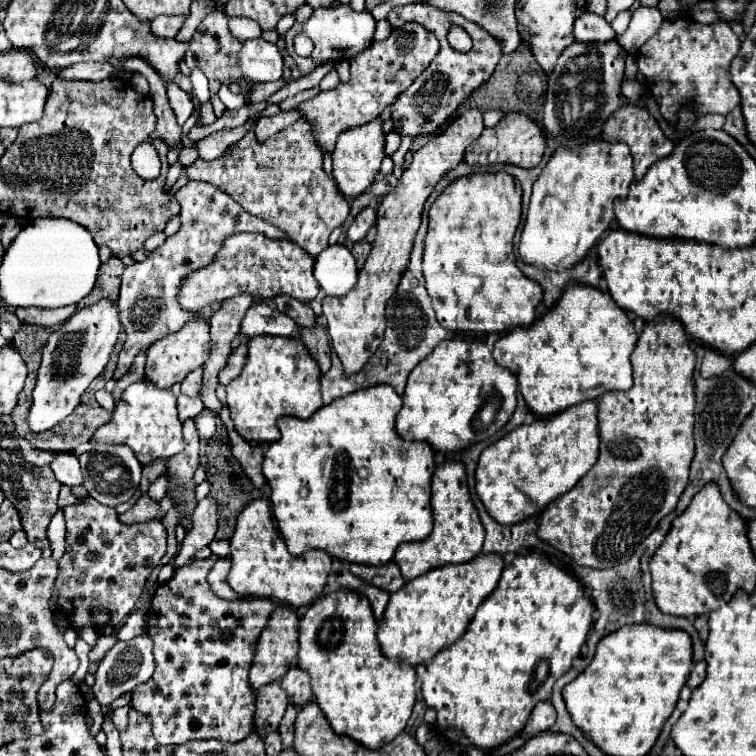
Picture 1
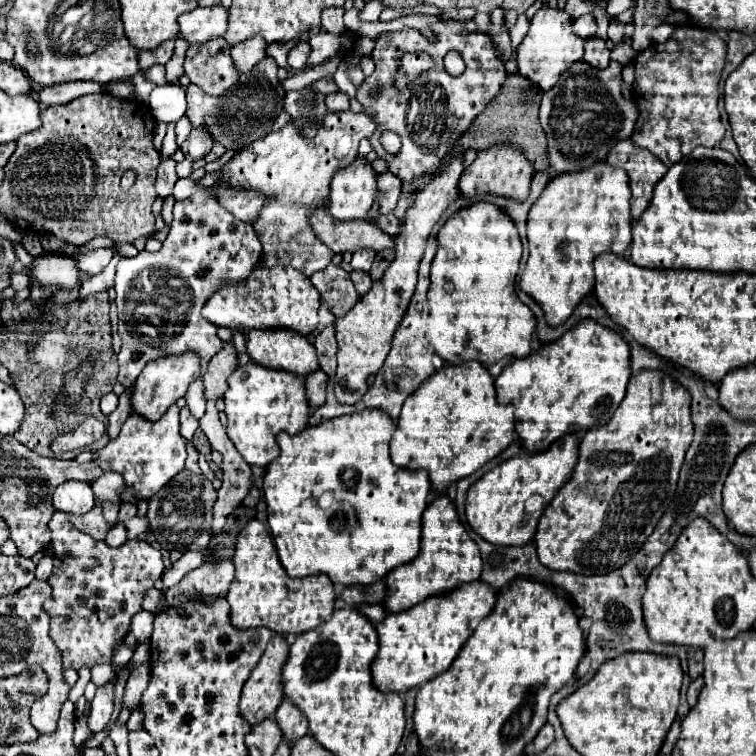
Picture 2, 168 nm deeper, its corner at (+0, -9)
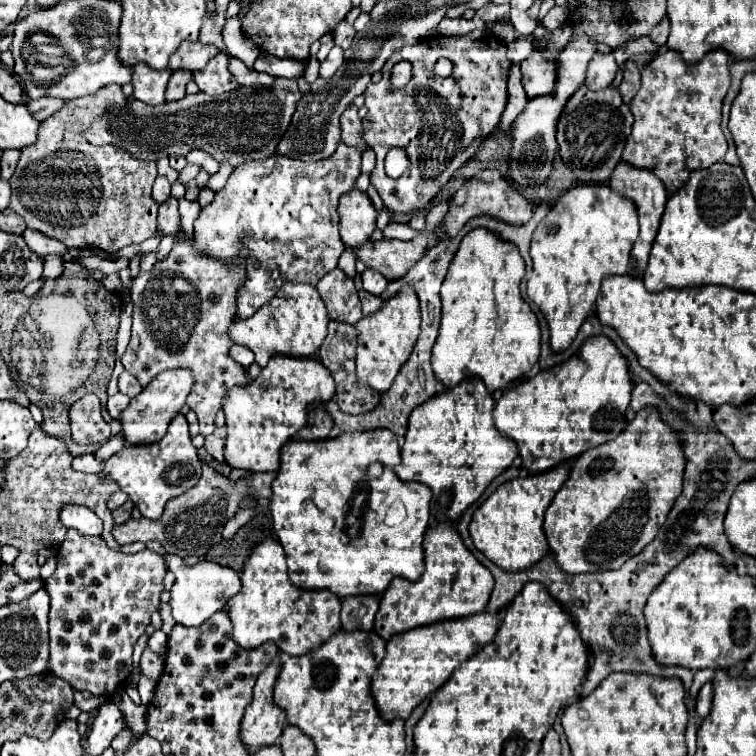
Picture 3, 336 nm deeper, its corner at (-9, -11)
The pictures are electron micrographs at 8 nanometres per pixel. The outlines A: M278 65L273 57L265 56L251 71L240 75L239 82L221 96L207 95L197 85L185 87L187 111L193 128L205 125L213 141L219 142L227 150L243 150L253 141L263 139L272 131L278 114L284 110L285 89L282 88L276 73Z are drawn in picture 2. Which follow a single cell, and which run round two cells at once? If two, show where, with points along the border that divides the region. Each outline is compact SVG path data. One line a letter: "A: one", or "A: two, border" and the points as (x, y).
A: one

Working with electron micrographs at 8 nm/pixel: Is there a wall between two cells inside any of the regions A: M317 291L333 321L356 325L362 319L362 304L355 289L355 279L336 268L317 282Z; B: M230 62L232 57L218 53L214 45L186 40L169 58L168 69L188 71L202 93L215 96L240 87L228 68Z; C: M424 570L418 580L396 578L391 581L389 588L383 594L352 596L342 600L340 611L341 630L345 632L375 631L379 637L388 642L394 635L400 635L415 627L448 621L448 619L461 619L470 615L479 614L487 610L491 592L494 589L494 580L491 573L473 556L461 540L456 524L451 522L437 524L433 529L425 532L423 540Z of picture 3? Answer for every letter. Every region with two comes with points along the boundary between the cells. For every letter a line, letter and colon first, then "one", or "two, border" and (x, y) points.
A: one
B: two, border (218, 53), (201, 70), (197, 70), (193, 74)
C: two, border (380, 596), (376, 613), (372, 630)

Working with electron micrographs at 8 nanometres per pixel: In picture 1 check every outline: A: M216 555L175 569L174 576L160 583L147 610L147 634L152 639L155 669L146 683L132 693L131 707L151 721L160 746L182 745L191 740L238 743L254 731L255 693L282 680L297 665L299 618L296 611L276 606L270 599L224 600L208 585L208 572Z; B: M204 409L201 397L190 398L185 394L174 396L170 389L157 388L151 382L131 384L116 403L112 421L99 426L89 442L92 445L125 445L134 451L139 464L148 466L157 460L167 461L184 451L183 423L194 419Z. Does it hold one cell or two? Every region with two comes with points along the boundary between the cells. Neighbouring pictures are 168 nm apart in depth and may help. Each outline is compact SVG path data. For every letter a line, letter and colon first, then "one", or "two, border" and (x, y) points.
A: two, border (275, 605), (257, 638), (248, 670), (248, 685), (254, 693)
B: two, border (177, 397), (176, 408), (178, 418), (182, 423)

